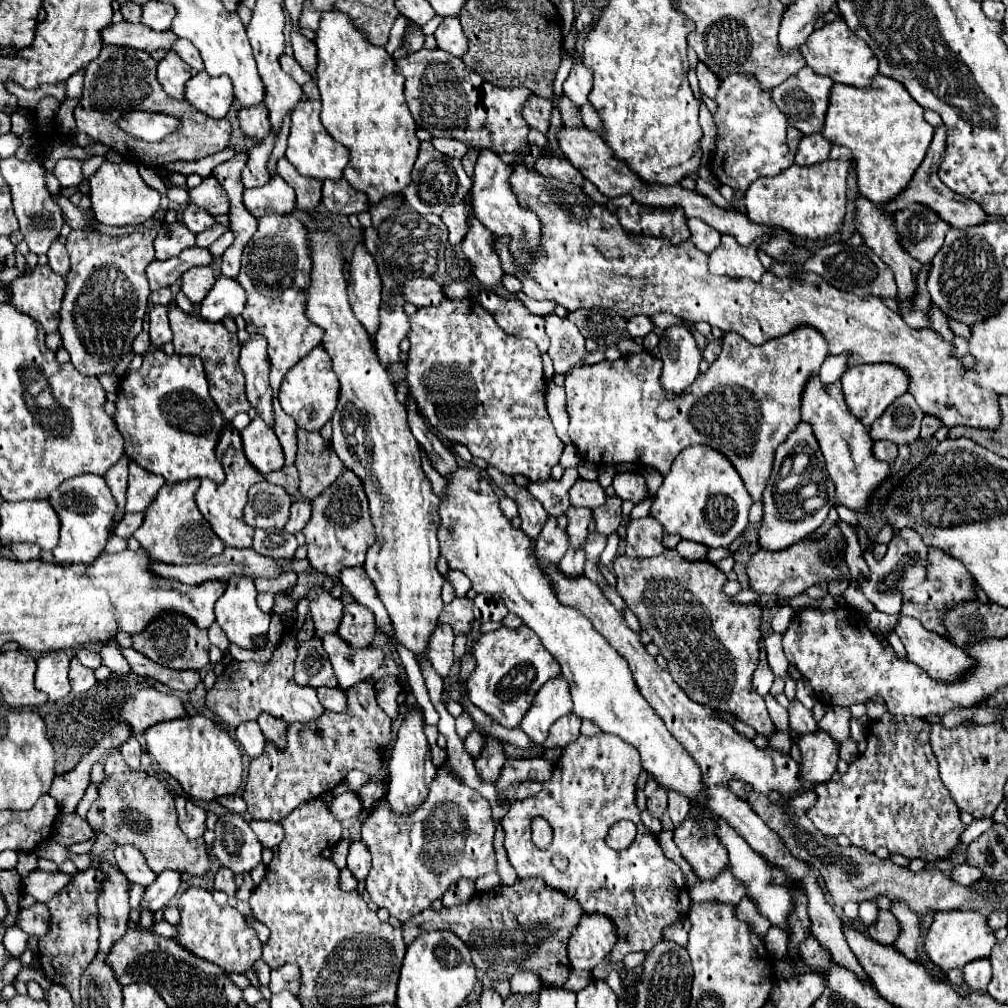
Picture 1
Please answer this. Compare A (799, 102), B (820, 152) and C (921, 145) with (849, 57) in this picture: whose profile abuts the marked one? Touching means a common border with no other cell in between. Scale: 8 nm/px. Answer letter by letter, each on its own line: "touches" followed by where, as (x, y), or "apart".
A: touches (819, 73)
B: apart
C: touches (855, 86)

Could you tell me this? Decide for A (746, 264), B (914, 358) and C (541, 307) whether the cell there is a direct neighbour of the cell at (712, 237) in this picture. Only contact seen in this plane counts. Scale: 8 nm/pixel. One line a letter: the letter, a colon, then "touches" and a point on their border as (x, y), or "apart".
A: touches (718, 246)
B: touches (696, 248)
C: apart

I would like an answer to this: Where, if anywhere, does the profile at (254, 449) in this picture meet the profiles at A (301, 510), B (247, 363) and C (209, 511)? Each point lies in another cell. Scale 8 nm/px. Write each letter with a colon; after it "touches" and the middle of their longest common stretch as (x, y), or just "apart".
A: apart
B: touches (264, 422)
C: touches (247, 458)

